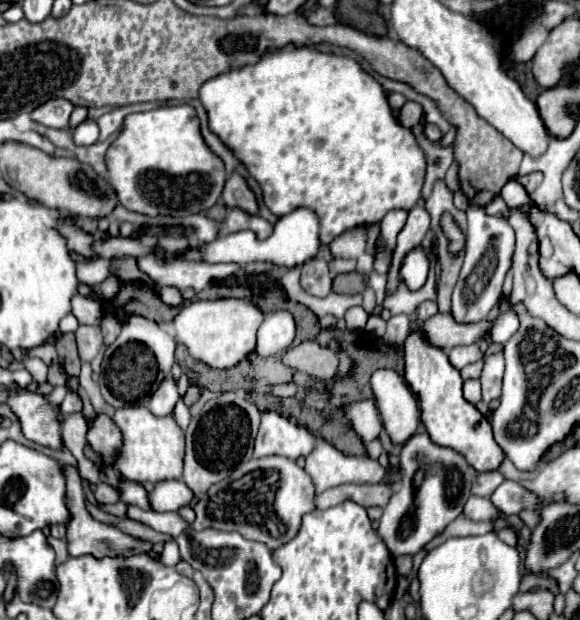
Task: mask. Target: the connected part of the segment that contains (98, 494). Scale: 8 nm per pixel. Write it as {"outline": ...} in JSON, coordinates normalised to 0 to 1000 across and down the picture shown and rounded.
{"outline":[[[179,777],[166,781],[162,802],[172,813],[197,813],[197,810],[203,810],[203,794],[197,787],[190,787],[186,781],[179,781]]]}

